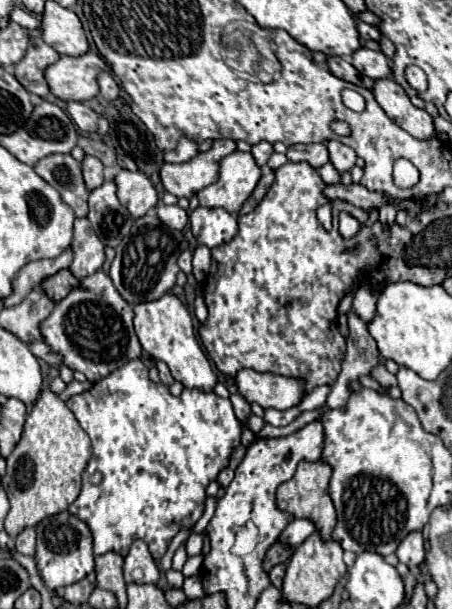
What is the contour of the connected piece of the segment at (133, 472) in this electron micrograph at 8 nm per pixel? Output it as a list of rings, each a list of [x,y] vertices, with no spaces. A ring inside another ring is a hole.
[[[132,360],[98,380],[90,390],[72,396],[66,406],[92,440],[92,456],[82,476],[82,492],[68,510],[90,526],[94,554],[118,552],[124,556],[130,544],[140,538],[148,544],[154,560],[160,560],[172,536],[182,526],[192,528],[198,522],[204,512],[206,486],[228,466],[234,446],[240,444],[240,422],[232,412],[232,402],[214,392],[194,388],[184,388],[180,396],[172,396],[164,384],[150,380],[142,360]],[[94,472],[102,474],[100,484],[90,482]]]

